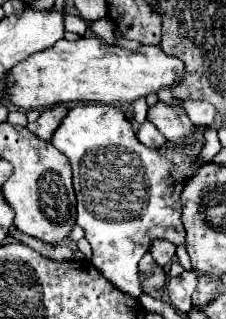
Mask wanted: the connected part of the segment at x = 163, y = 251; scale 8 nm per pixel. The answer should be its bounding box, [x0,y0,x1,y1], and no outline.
[150,240,176,266]

